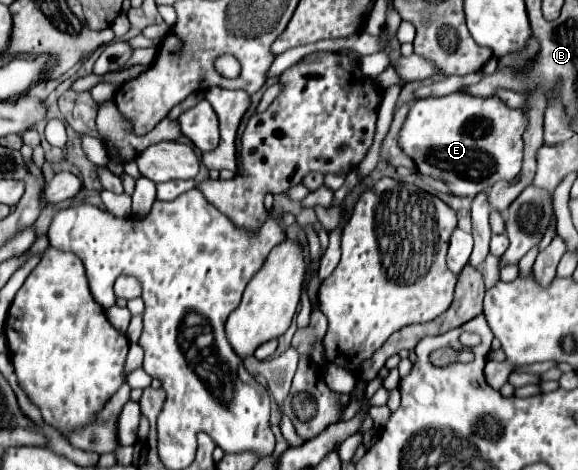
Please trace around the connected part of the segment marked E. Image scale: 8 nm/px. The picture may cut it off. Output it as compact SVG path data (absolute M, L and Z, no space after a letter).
M461 91L419 99L407 113L407 119L401 129L399 145L405 155L409 155L423 175L441 179L449 191L457 197L475 197L481 191L487 191L497 181L513 181L521 171L523 157L523 129L527 117L517 109L511 109L497 97L473 97Z

